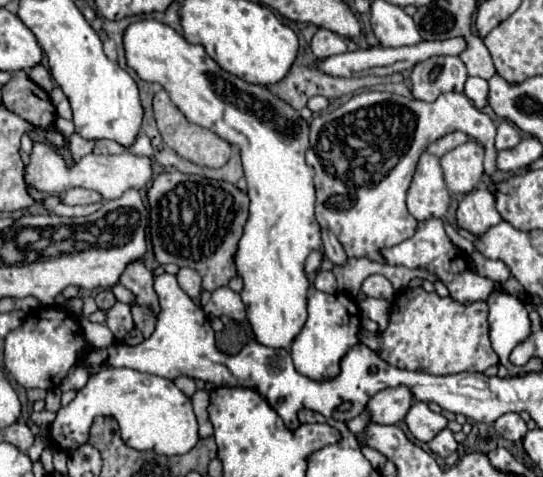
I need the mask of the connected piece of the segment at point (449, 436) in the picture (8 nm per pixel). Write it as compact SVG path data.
M449 428L441 430L441 432L429 442L429 448L431 448L433 454L437 454L437 456L441 456L441 458L453 454L453 452L457 450L457 442L455 442L455 438L453 438L453 432L451 432Z

